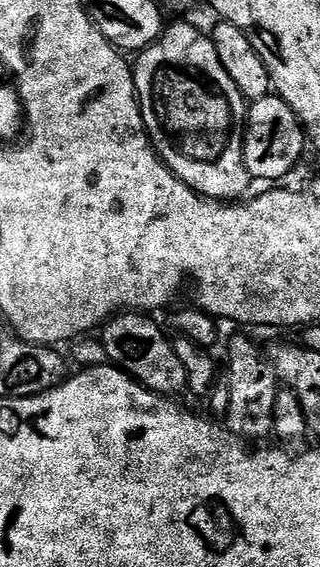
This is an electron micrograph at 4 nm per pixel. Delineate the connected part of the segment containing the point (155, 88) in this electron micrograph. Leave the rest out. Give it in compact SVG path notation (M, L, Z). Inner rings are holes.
M179 21L176 25L168 24L163 36L146 46L139 55L133 61L135 93L139 96L139 110L147 134L160 159L202 197L232 203L246 198L247 188L253 185L252 175L245 167L243 158L243 131L247 128L249 105L241 91L237 91L237 83L233 83L225 67L221 67L217 47L210 36L187 21Z

